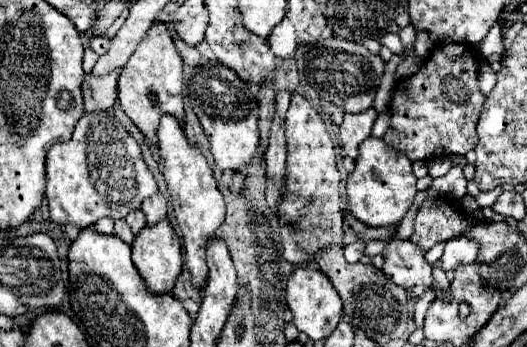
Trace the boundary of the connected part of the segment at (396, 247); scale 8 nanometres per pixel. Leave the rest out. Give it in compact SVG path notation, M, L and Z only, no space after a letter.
M393 241L383 251L383 273L389 281L411 291L417 285L425 289L433 287L431 265L425 261L425 253L411 241Z

